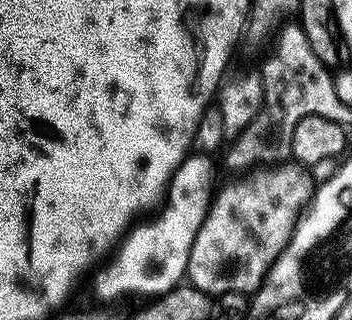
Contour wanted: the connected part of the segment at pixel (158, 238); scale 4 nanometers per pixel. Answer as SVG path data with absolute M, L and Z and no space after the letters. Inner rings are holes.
M189 154L183 159L181 166L177 166L167 183L161 207L147 218L152 220L144 219L132 227L114 255L98 269L100 272L95 278L95 292L103 299L100 301L115 302L118 296L123 296L126 292L133 296L154 298L184 283L197 230L201 230L201 222L205 222L217 191L215 164L210 158L212 157L207 154Z

